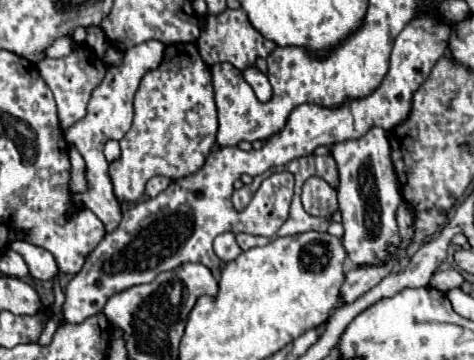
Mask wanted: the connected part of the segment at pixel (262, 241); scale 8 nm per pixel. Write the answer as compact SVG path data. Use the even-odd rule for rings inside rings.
M238 233L236 235L236 241L240 245L240 249L250 249L250 247L256 247L256 245L268 245L274 237L256 237L256 235L248 235L248 233Z

